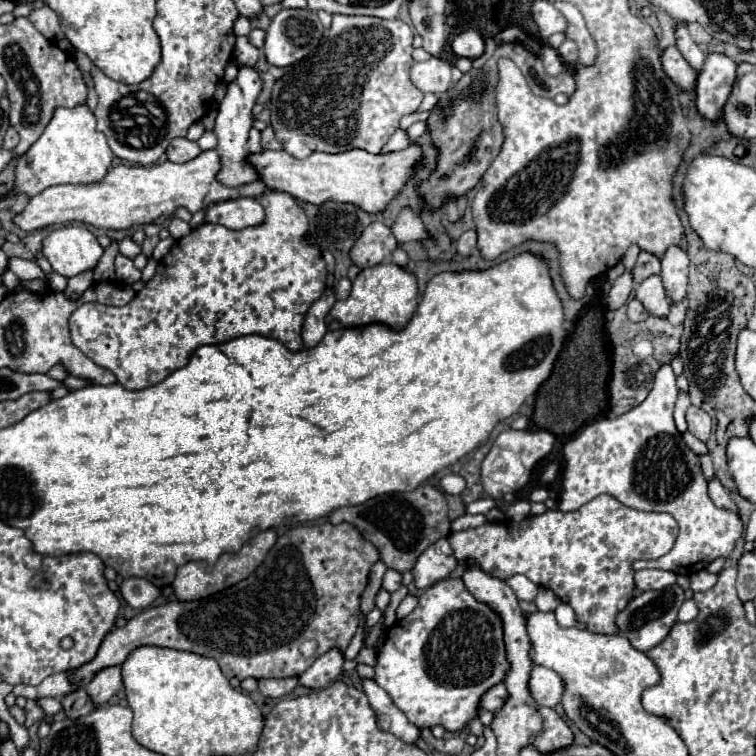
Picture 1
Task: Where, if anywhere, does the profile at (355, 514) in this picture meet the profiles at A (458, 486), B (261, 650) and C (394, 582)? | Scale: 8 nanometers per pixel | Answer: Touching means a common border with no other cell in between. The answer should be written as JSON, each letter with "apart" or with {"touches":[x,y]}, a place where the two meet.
{"A":{"touches":[441,489]},"B":{"touches":[358,531]},"C":{"touches":[396,570]}}

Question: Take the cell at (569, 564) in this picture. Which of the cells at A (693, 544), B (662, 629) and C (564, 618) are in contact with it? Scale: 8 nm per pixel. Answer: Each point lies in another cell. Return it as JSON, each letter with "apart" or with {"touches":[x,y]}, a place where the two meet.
{"A":{"touches":[634,509]},"B":{"touches":[620,610]},"C":{"touches":[572,609]}}

